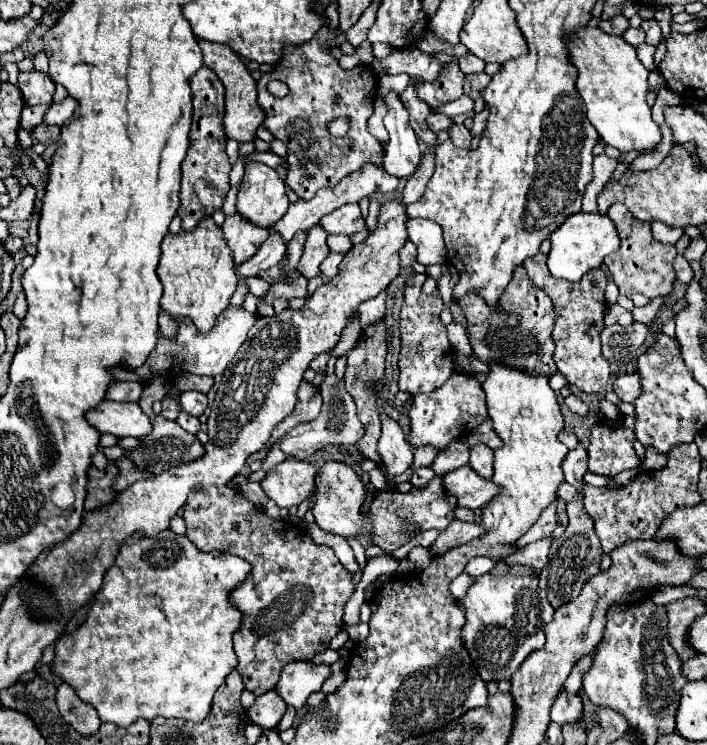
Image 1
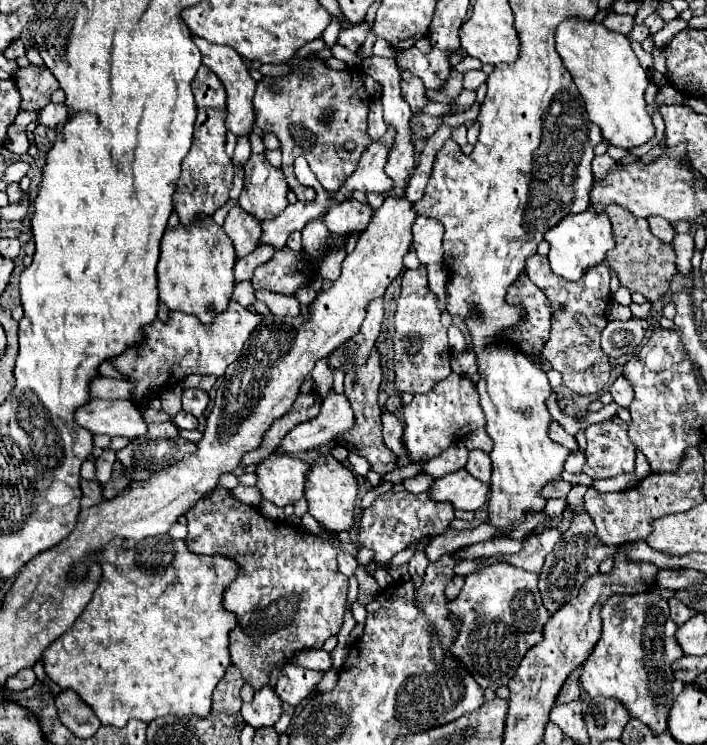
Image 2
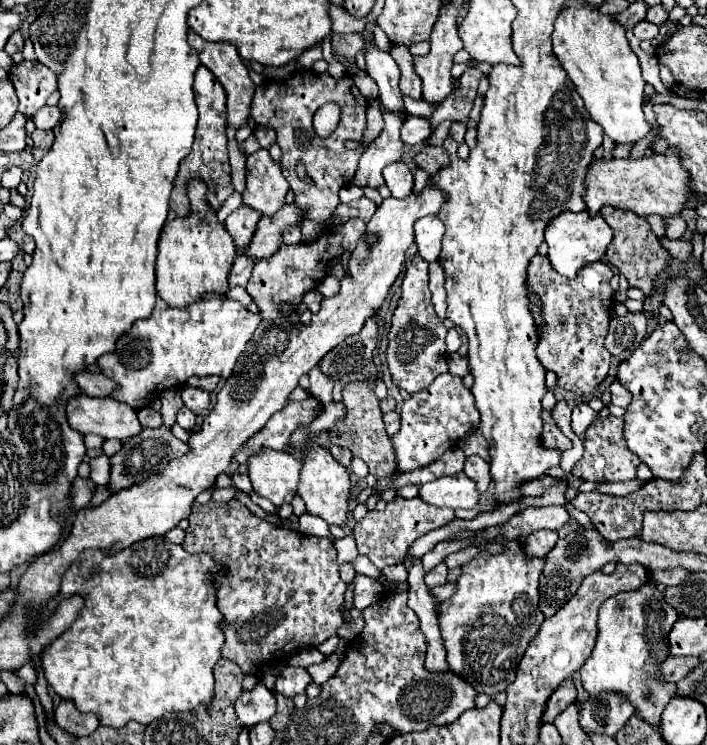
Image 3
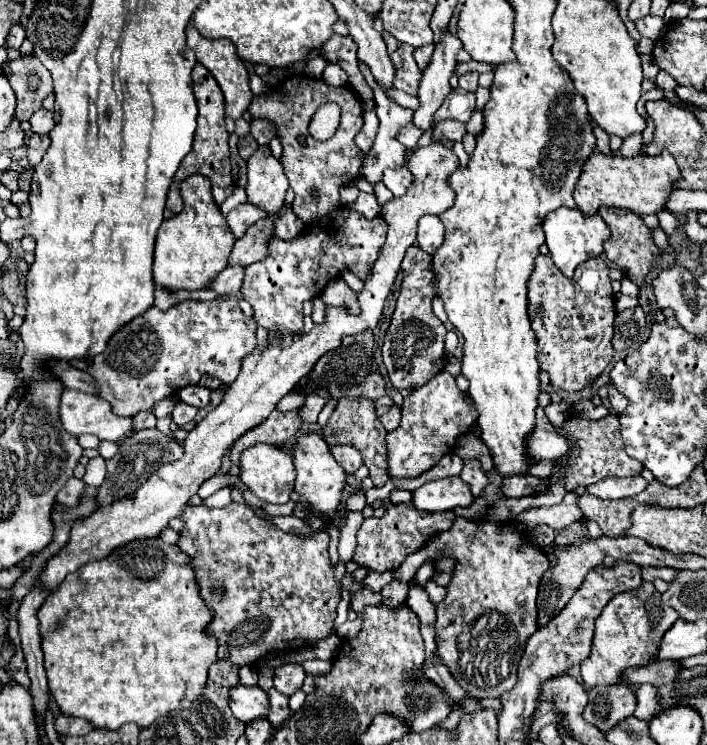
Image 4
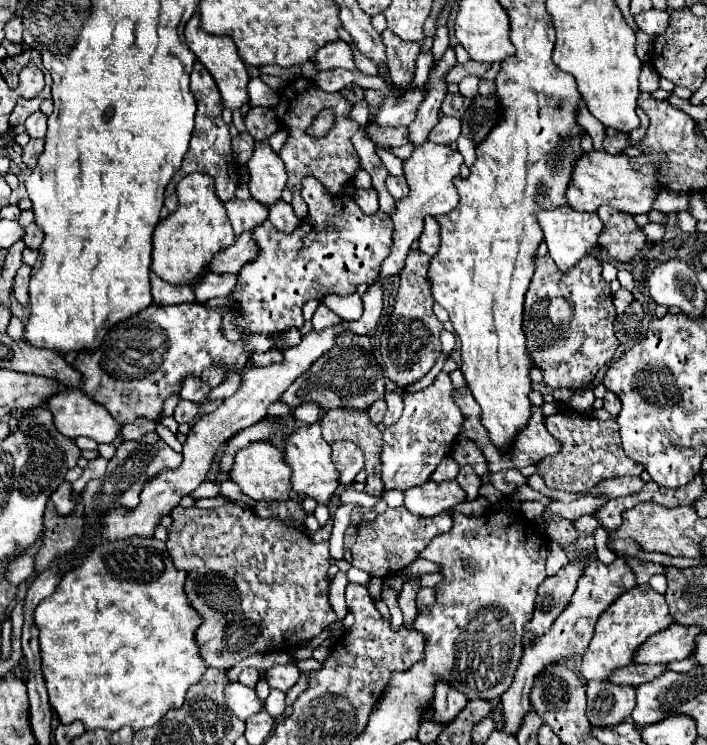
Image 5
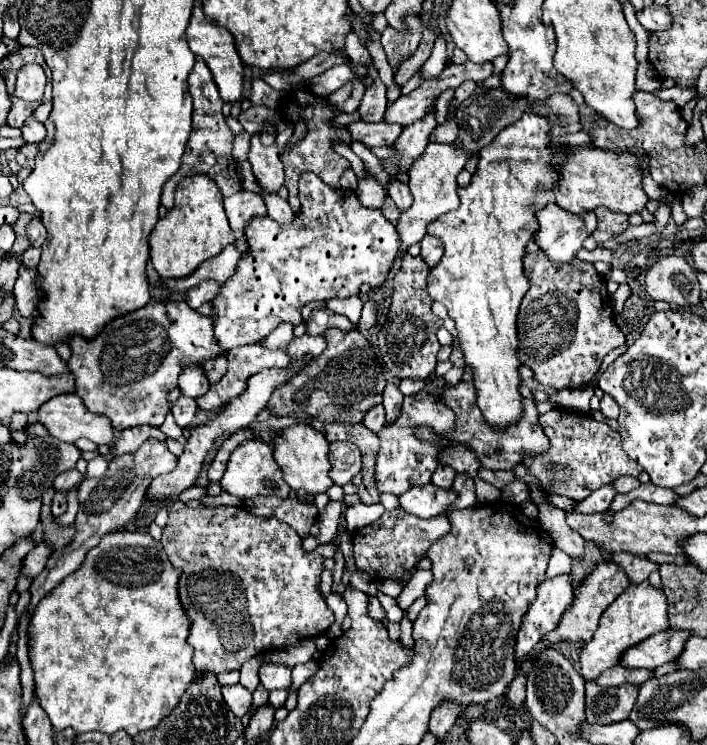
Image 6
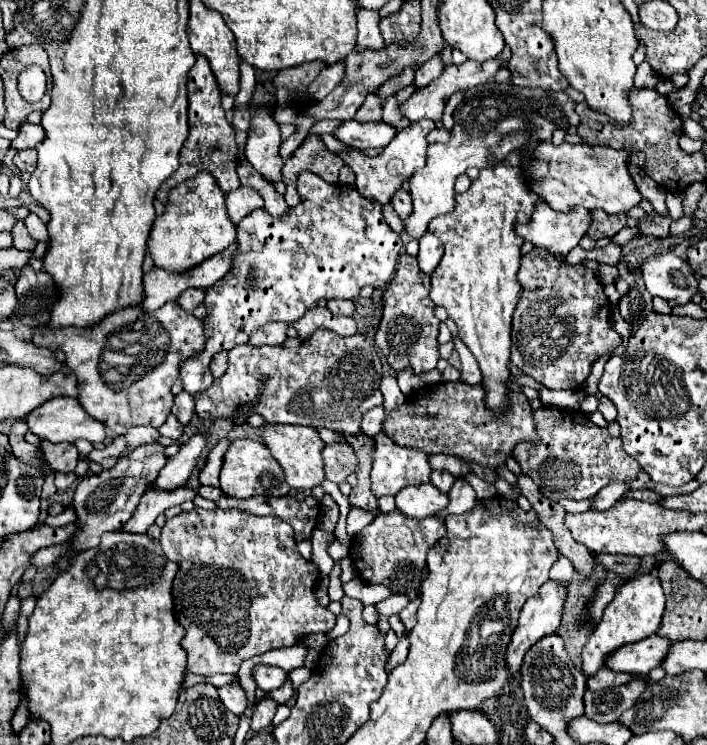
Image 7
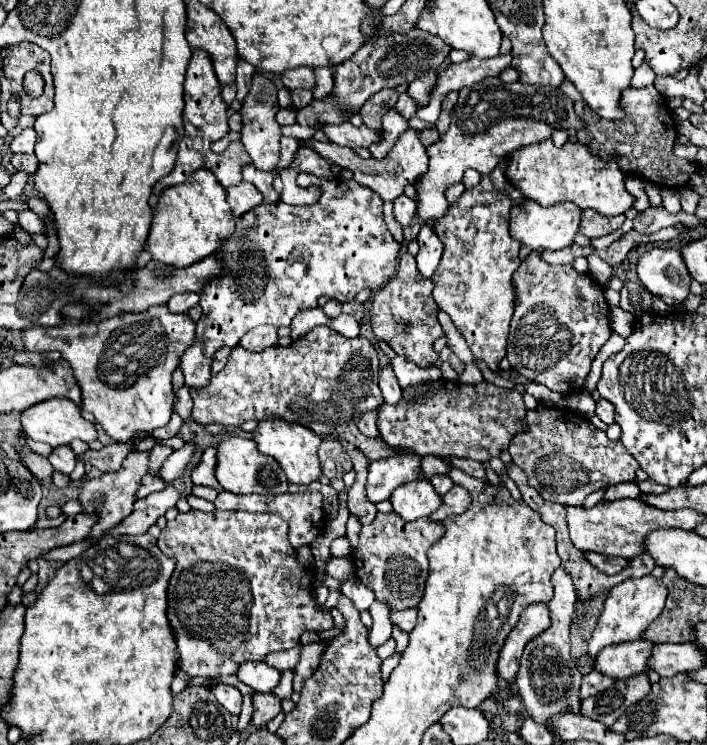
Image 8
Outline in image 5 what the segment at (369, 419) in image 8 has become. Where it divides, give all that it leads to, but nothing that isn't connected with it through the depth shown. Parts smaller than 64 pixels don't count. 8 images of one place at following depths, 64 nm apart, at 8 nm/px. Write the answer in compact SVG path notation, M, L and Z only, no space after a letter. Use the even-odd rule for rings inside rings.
M376 400L372 406L370 406L370 418L374 424L380 424L382 418L384 418L384 412L386 412L386 402L384 400Z

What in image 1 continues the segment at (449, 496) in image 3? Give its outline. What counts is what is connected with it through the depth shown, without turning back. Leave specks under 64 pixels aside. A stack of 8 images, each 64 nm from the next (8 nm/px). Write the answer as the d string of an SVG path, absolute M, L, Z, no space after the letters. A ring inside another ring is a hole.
M468 466L444 474L444 488L448 494L458 498L458 506L470 510L482 508L496 496L496 492L500 492L500 486L494 480L476 476Z

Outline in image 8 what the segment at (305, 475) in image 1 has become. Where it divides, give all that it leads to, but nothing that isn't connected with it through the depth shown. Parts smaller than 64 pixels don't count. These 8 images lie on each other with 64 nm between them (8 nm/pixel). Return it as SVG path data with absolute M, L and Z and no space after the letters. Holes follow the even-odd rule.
M230 436L218 442L218 466L216 478L226 492L232 494L284 494L288 492L288 482L282 468L270 456L262 454L254 440Z

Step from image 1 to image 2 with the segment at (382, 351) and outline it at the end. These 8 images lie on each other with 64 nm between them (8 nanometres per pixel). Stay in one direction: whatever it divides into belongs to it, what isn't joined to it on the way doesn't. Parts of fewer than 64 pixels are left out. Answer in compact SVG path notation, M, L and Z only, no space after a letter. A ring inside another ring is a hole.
M374 346L368 360L364 364L360 364L360 368L354 368L352 372L346 372L344 378L344 394L348 396L352 408L354 408L354 418L356 418L356 426L346 432L342 436L342 444L350 450L356 452L360 456L364 456L372 470L376 470L378 474L388 474L396 468L396 458L392 456L392 452L382 444L382 410L378 408L378 388L382 382L382 364L380 364L380 352Z

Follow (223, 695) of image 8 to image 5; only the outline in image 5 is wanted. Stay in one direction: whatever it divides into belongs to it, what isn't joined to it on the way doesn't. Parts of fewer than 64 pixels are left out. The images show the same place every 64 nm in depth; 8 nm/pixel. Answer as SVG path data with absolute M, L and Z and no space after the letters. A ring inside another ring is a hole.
M232 682L226 686L224 690L226 694L226 704L228 708L240 718L240 720L248 720L250 716L254 716L256 712L264 710L264 702L258 698L254 688L248 688L240 682Z

